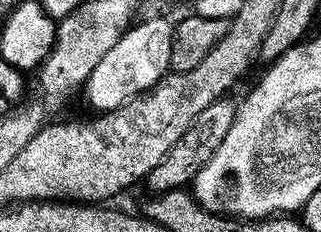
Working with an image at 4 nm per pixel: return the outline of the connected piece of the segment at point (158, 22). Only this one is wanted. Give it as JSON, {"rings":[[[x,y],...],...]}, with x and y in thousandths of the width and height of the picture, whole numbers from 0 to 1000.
{"rings":[[[520,73],[427,91],[368,168],[268,345],[262,401],[305,483],[355,483],[402,427],[458,401],[533,297],[545,116]]]}

